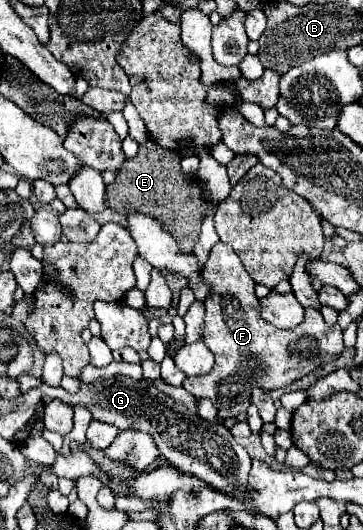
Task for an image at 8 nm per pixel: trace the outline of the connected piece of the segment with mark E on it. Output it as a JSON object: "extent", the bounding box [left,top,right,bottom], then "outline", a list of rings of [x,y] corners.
{"extent":[106,140,208,254],"outline":[[[148,140],[140,146],[138,156],[124,162],[122,170],[118,170],[116,180],[106,188],[106,202],[112,210],[118,210],[126,216],[126,210],[142,210],[142,214],[150,214],[178,238],[178,246],[192,254],[192,246],[198,240],[198,230],[202,216],[208,208],[204,198],[200,196],[200,186],[194,184],[194,176],[182,172],[178,164],[178,156],[172,150],[156,146],[156,142]]]}

